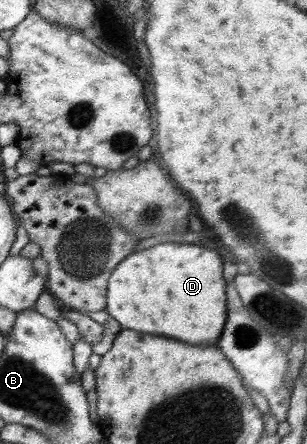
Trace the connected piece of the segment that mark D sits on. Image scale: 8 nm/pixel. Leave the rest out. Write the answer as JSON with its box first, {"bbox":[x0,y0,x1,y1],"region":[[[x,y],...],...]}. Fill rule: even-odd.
{"bbox":[106,243,226,346],"region":[[[160,243],[130,253],[107,282],[106,312],[122,329],[170,336],[196,346],[214,346],[226,324],[222,258],[204,246]]]}

